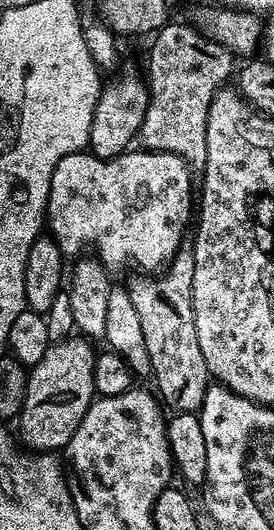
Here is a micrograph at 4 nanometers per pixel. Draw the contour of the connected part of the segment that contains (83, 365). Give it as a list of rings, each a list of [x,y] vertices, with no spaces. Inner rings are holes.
[[[70,336],[63,342],[52,343],[46,355],[29,370],[27,396],[23,400],[19,423],[21,422],[20,441],[30,451],[61,452],[71,436],[75,436],[75,428],[79,428],[95,397],[95,350],[88,345],[92,346],[81,336]]]

